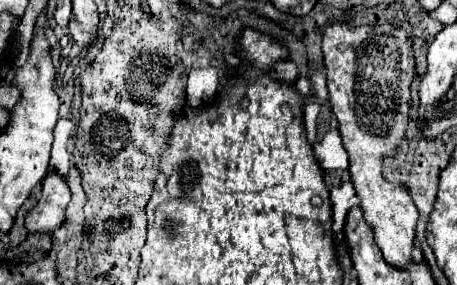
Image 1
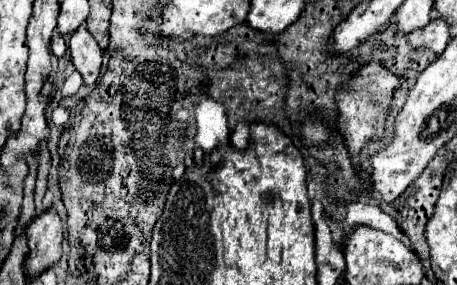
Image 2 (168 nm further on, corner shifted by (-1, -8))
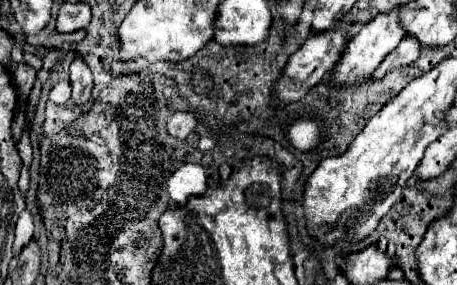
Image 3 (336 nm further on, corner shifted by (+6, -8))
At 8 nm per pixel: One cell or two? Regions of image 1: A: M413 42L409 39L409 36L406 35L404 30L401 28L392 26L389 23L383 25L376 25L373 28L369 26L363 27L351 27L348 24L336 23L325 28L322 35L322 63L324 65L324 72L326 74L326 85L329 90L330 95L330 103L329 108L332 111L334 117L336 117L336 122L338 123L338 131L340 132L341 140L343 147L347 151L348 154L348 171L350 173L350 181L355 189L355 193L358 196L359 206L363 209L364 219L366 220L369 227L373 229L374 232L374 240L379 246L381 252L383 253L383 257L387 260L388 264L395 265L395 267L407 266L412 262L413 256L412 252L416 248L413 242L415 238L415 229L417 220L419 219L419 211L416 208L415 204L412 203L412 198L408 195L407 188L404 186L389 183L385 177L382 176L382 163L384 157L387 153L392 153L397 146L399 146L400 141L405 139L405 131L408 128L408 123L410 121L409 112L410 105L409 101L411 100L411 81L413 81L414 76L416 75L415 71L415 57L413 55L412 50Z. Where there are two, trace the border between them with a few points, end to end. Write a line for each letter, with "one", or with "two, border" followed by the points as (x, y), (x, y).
A: one

